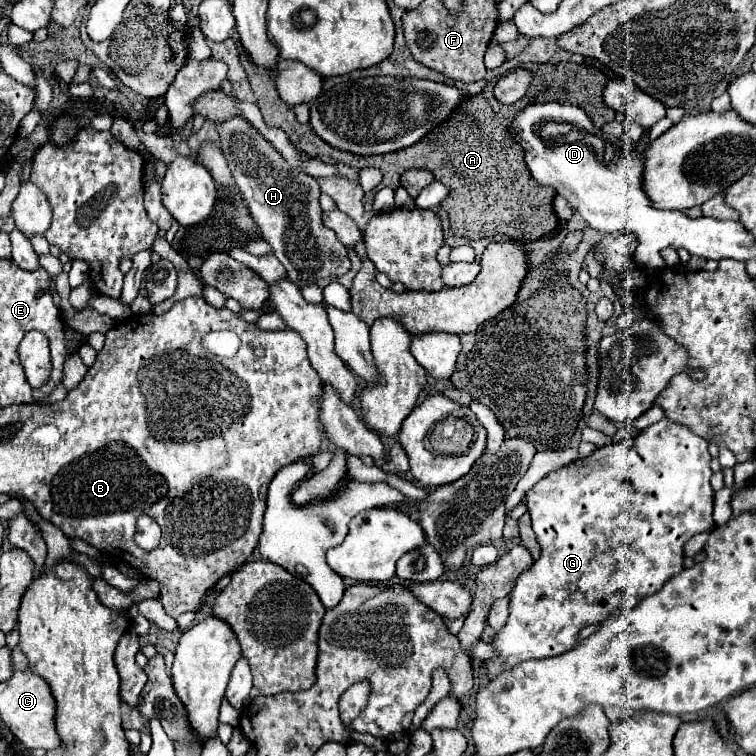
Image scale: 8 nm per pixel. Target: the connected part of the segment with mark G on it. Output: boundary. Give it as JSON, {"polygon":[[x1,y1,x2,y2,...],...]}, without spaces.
{"polygon":[[662,419,660,423,654,423,652,427,640,431,640,435,620,441,620,443,610,443,606,447,594,449,592,455,588,455,586,459,576,459,570,465,564,465,556,471,550,471,546,477,542,477,528,493,526,493,526,507,528,513,532,517,532,529,538,537,538,543,542,547,542,555,540,559,528,569,524,571,516,585,514,591,510,593,510,617,506,621,506,625,502,627,502,631,496,633,492,645,500,651,500,657,496,661,486,663,488,667,488,677,494,679,500,671,504,669,512,669,514,665,528,661,528,659,544,659,544,657,556,657,562,655,566,651,570,651,574,645,578,645,578,633,582,627,588,625,598,625,602,621,606,621,610,615,614,615,616,611,630,611,632,607,636,607,638,599,634,597,648,597,654,595,656,591,660,591,660,587,664,587,664,583,668,583,668,579,672,579,672,575,678,575,684,569,684,543,688,539,692,539,698,533,704,531,712,531,714,519,712,519,712,507,714,507,714,489,710,487,710,453,708,453,708,441,702,439,700,435,696,435,688,425,684,423,676,423,670,419]]}

